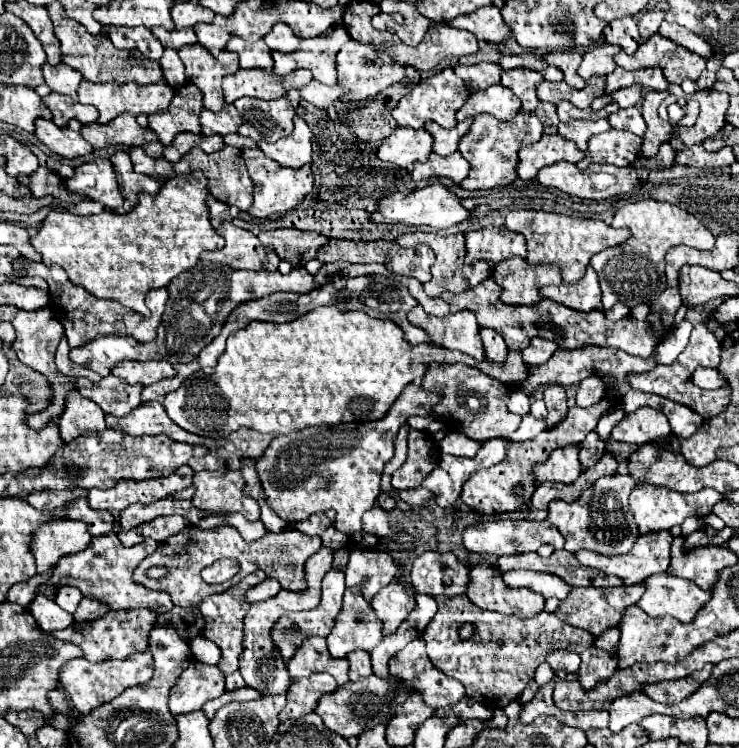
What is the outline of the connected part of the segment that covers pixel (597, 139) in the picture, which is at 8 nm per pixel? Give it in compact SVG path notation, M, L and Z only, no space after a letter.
M615 129L595 135L591 137L585 159L579 163L579 167L585 169L589 163L613 163L617 167L631 165L641 157L641 143L641 137Z

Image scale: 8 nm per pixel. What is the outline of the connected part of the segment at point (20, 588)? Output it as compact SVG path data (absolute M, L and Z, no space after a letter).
M41 573L41 575L31 577L25 583L13 585L7 591L5 601L7 603L17 603L17 605L27 605L27 601L31 601L31 593L35 593L35 589L39 589L39 585L43 585L43 581L47 581L47 577L51 577L51 573Z

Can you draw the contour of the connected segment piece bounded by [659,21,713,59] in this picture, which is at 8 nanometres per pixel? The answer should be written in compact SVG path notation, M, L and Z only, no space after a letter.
M663 21L663 25L659 27L659 33L663 37L667 37L667 39L671 39L671 41L675 41L675 43L687 47L687 49L691 49L691 53L697 53L697 55L701 55L705 59L709 59L713 55L711 45L703 37L699 37L697 33L691 33L689 29L685 29L685 27L677 25L677 23Z

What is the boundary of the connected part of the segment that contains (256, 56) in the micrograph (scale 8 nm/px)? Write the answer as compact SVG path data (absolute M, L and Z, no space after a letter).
M233 37L231 41L227 41L225 49L239 55L243 69L251 69L251 67L259 67L259 69L267 69L267 71L273 69L273 59L271 59L271 53L263 39L255 41L255 43L247 43L239 37Z

